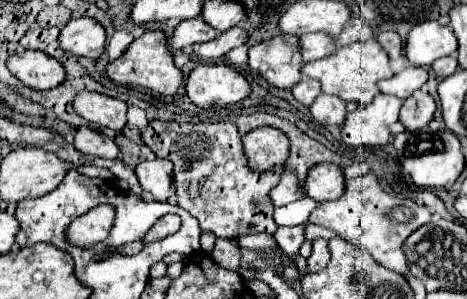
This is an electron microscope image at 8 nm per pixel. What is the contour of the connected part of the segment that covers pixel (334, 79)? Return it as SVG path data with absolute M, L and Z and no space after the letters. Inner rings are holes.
M375 39L355 41L351 45L337 49L337 53L333 53L329 57L305 63L301 73L311 77L311 79L321 81L323 93L337 95L341 101L353 101L353 103L359 103L359 105L371 103L373 97L379 93L377 81L389 79L393 75L393 71L389 67L389 57Z

